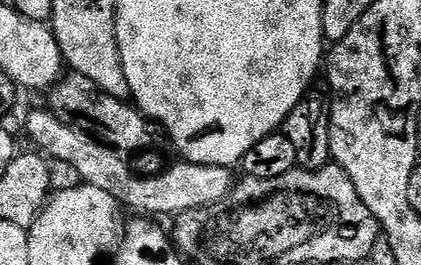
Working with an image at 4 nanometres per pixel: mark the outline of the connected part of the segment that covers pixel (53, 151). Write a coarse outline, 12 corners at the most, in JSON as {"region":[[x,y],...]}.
{"region":[[51,108],[24,121],[35,148],[133,214],[224,201],[233,170],[181,160],[139,177],[109,145]]}

